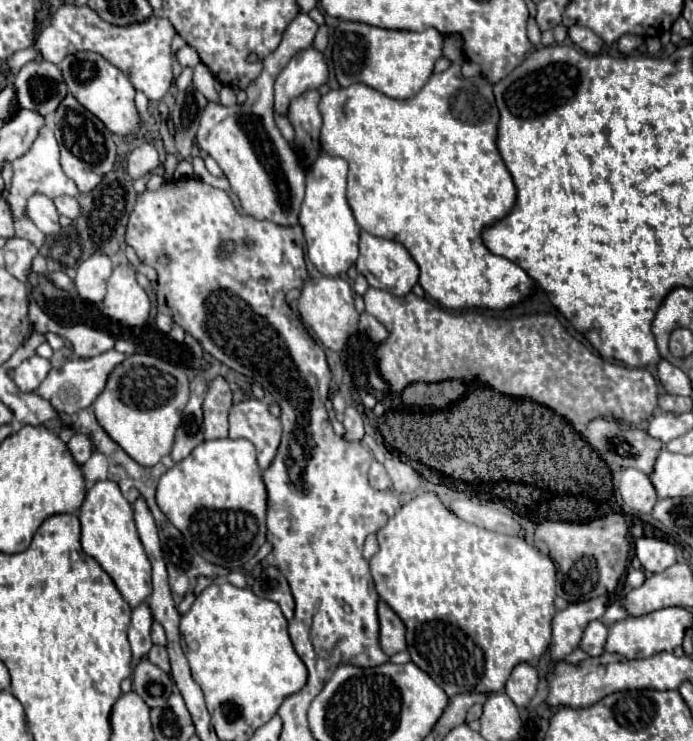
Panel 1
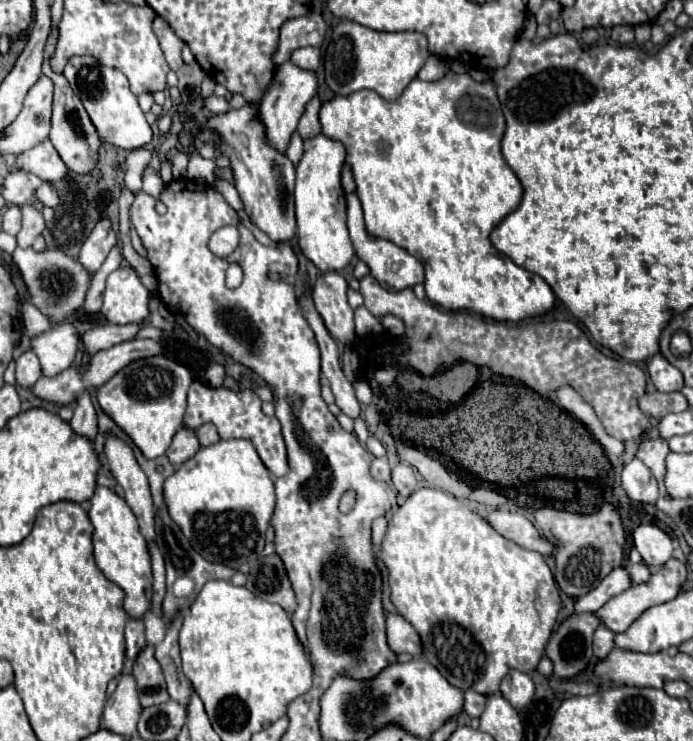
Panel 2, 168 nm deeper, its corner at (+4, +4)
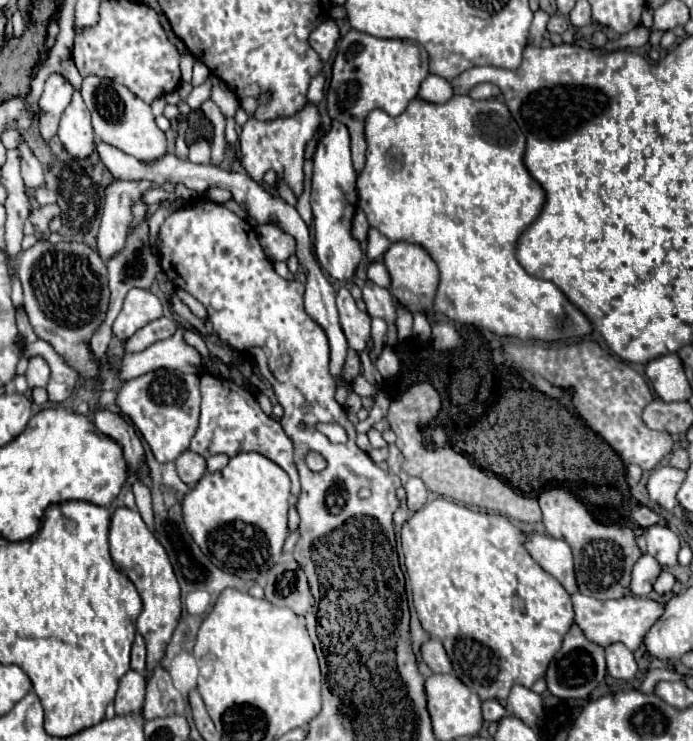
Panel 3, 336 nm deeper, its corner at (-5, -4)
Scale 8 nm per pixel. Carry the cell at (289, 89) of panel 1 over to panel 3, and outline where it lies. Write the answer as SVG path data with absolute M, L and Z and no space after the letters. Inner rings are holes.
M306 104L302 110L298 110L294 116L276 118L276 120L256 120L248 118L248 122L242 126L240 134L240 164L248 172L250 178L262 184L262 174L272 168L278 174L278 194L284 202L296 204L300 192L302 192L302 164L304 164L304 148L306 142L314 136L320 124L320 112L316 104Z

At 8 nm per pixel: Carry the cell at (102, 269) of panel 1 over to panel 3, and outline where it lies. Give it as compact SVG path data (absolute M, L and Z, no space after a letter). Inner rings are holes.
M114 180L106 190L104 214L98 234L98 256L108 262L114 258L126 244L126 232L130 224L130 208L136 198L140 198L152 186L150 180L124 182Z

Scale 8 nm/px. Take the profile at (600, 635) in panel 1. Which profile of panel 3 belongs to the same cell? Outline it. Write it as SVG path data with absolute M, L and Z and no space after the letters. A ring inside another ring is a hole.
M620 642L606 646L606 666L612 678L630 680L636 674L636 660L632 652Z

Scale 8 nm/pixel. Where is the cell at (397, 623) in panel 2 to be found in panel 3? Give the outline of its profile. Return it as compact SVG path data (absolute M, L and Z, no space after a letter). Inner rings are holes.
M430 638L426 640L422 646L420 646L420 654L422 654L422 660L430 666L432 672L450 672L452 666L450 666L450 660L446 658L446 652L444 652L444 646L438 638Z

